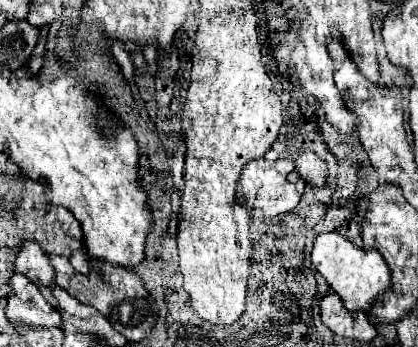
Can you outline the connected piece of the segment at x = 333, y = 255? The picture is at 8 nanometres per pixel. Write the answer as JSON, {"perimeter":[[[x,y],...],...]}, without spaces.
{"perimeter":[[[335,232],[319,234],[315,238],[315,246],[311,252],[311,264],[327,280],[331,290],[341,296],[345,308],[351,312],[369,312],[373,300],[389,290],[389,286],[391,286],[387,264],[377,250],[359,248]]]}

